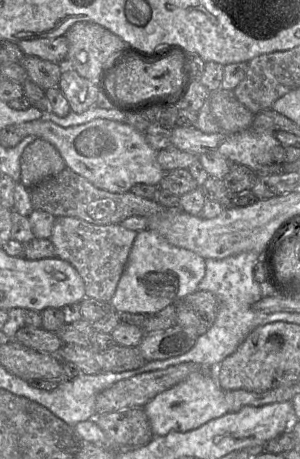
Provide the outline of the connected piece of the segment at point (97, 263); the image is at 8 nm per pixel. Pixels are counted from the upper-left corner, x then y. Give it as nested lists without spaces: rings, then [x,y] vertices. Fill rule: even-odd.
[[[62,216],[56,218],[50,240],[54,245],[56,257],[69,262],[82,277],[86,298],[110,302],[137,233],[120,224],[96,225],[80,218]]]

